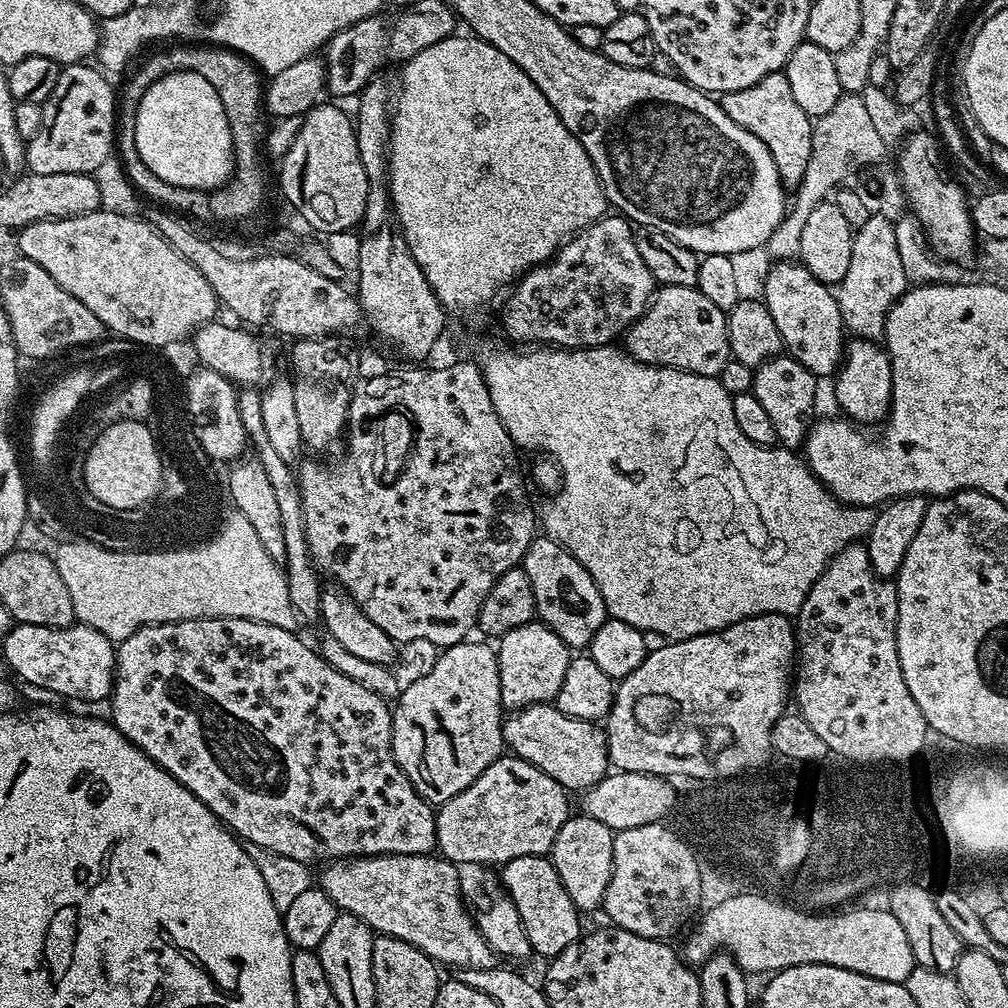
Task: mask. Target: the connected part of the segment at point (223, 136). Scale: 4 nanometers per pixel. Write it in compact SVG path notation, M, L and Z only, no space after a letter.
M174 71L168 72L165 76L158 78L152 85L143 89L144 94L138 98L136 126L134 128L134 142L138 154L142 158L142 162L146 162L146 166L150 166L150 170L154 170L154 174L158 178L162 178L162 182L170 182L170 186L175 188L192 188L195 192L208 192L209 190L220 190L231 181L234 175L233 167L233 151L230 126L227 122L226 110L222 104L222 100L218 96L218 91L212 83L202 78L201 74L190 71Z

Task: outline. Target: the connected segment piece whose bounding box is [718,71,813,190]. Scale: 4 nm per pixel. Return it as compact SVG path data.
M783 71L762 78L762 82L746 90L723 93L718 103L720 109L738 126L742 126L747 132L754 134L754 138L766 144L774 158L774 166L778 166L780 181L785 189L795 190L802 182L806 166L810 162L813 121L806 114L806 110L802 110L802 106L794 102L790 82L784 77Z

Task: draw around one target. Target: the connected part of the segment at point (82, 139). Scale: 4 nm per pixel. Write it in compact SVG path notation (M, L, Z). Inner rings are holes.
M81 62L61 67L58 82L43 103L42 126L26 144L29 173L96 174L108 155L113 155L118 99L112 93L111 79L99 67L90 65Z

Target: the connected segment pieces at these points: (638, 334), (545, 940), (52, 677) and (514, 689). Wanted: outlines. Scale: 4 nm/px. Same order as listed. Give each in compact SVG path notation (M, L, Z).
M663 285L643 316L628 329L626 340L629 340L627 351L644 364L677 368L699 376L719 377L730 358L727 315L706 294L690 286Z
M548 856L514 858L503 865L502 872L502 887L514 902L514 906L518 906L518 914L522 914L524 933L537 957L557 956L559 952L573 947L581 939L582 913L574 906L570 894L566 894L566 886L562 886L562 878L558 878L558 870L554 870Z
M75 622L68 628L47 628L17 623L5 634L2 645L5 662L36 688L45 688L56 696L69 696L72 700L107 701L112 695L116 650L113 641L89 624Z
M543 622L514 626L495 645L500 679L500 702L508 710L529 708L532 704L555 701L573 653L568 643Z

